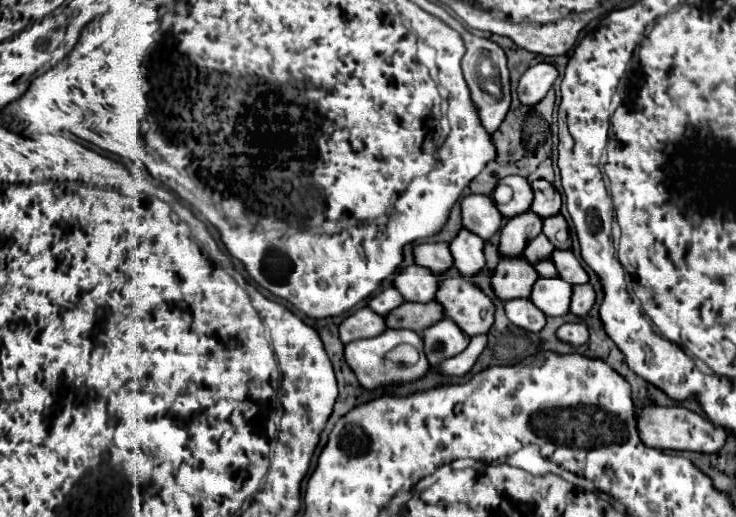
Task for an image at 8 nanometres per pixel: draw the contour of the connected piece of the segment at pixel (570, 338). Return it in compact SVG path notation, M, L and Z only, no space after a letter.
M569 322L557 330L557 336L559 336L559 340L565 340L565 342L571 342L573 346L579 346L589 340L589 330L587 330L585 322Z

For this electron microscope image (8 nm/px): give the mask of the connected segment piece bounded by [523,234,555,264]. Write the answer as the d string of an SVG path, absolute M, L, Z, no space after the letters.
M539 234L535 240L531 240L531 244L527 244L527 248L523 250L523 256L525 256L531 264L537 264L539 260L549 258L553 250L555 250L555 248L551 248L551 242L547 240L547 236Z

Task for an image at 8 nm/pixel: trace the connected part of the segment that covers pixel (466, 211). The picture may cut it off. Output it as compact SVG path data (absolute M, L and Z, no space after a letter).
M469 194L461 202L463 208L463 226L483 240L489 240L499 228L503 216L495 208L495 202L483 194Z

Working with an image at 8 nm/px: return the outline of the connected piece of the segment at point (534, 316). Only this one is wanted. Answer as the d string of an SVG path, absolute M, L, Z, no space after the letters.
M529 298L507 300L505 312L515 326L525 328L527 332L539 332L545 326L545 318L547 318L543 312L539 312L539 308L535 308L535 304L531 304Z

